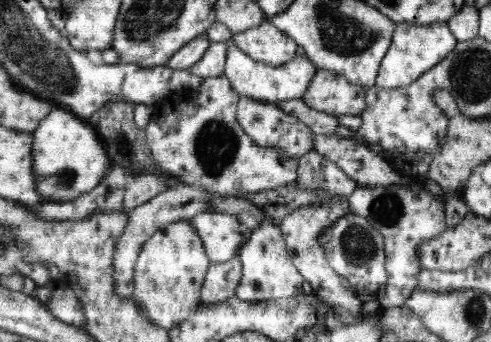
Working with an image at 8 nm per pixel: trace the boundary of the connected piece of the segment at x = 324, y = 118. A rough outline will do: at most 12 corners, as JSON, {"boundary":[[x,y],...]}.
{"boundary":[[303,99],[275,105],[301,120],[317,135],[334,135],[336,116],[310,108]]}

